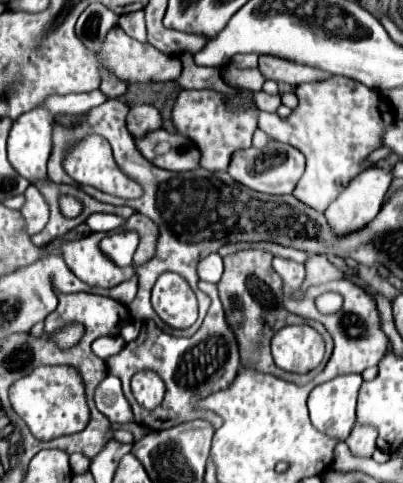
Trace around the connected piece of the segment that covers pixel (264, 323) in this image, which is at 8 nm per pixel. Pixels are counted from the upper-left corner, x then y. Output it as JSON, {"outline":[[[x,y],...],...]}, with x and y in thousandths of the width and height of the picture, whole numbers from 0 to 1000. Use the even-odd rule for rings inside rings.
{"outline":[[[608,516],[608,520],[588,520],[588,524],[573,524],[563,532],[553,532],[553,545],[558,545],[558,565],[548,573],[548,582],[538,586],[538,598],[543,598],[543,615],[548,615],[548,627],[558,636],[558,652],[563,652],[563,669],[578,673],[583,681],[583,694],[593,698],[593,723],[598,723],[598,756],[618,756],[618,752],[633,752],[643,768],[658,768],[658,772],[677,772],[687,781],[702,781],[712,785],[712,772],[702,772],[697,764],[682,760],[672,735],[667,735],[667,702],[677,698],[677,689],[717,669],[767,669],[772,677],[792,681],[792,689],[806,694],[806,714],[811,714],[811,731],[806,739],[816,743],[816,731],[826,727],[826,706],[821,698],[811,694],[806,677],[787,665],[762,665],[752,656],[737,656],[737,652],[722,652],[702,640],[697,631],[697,582],[692,582],[692,569],[677,561],[672,553],[672,540],[677,540],[677,528],[667,520],[643,520],[643,516]],[[633,706],[648,706],[648,723],[643,731],[633,735],[628,727],[628,710]]]}

